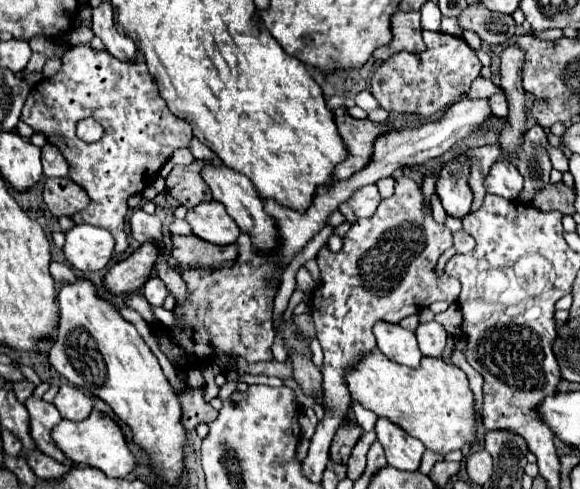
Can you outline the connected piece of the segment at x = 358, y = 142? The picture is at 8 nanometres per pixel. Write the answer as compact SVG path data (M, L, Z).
M343 108L333 110L335 124L339 130L339 136L347 148L347 158L335 166L335 178L345 180L359 172L371 156L373 140L385 132L401 130L397 126L387 126L383 122L371 122L371 120L355 120L349 116Z

